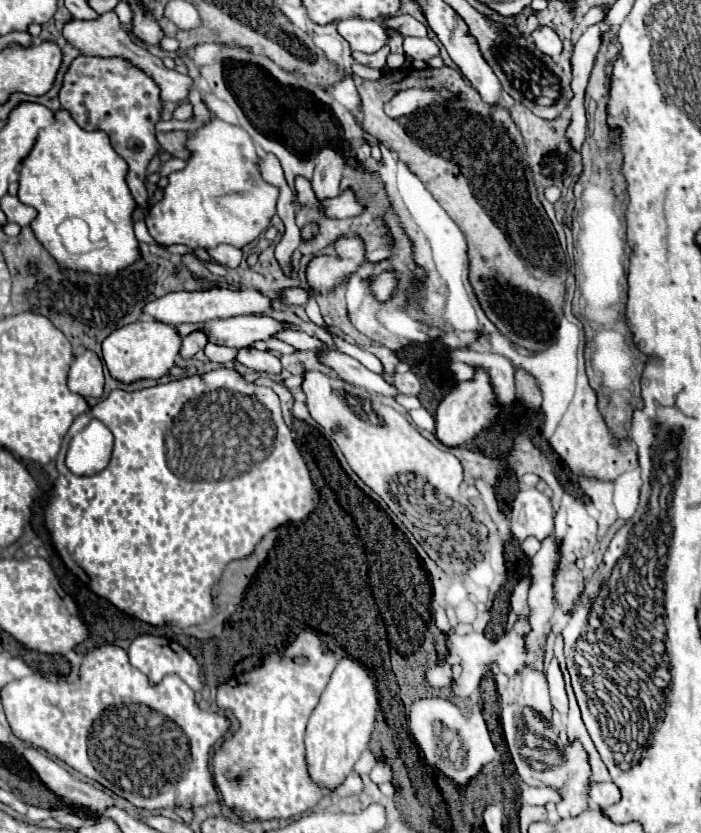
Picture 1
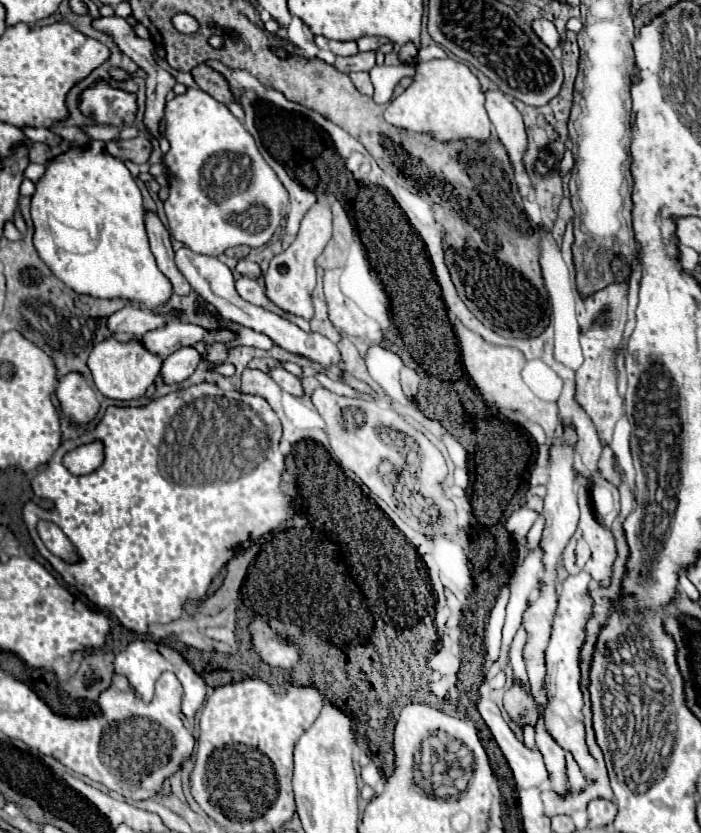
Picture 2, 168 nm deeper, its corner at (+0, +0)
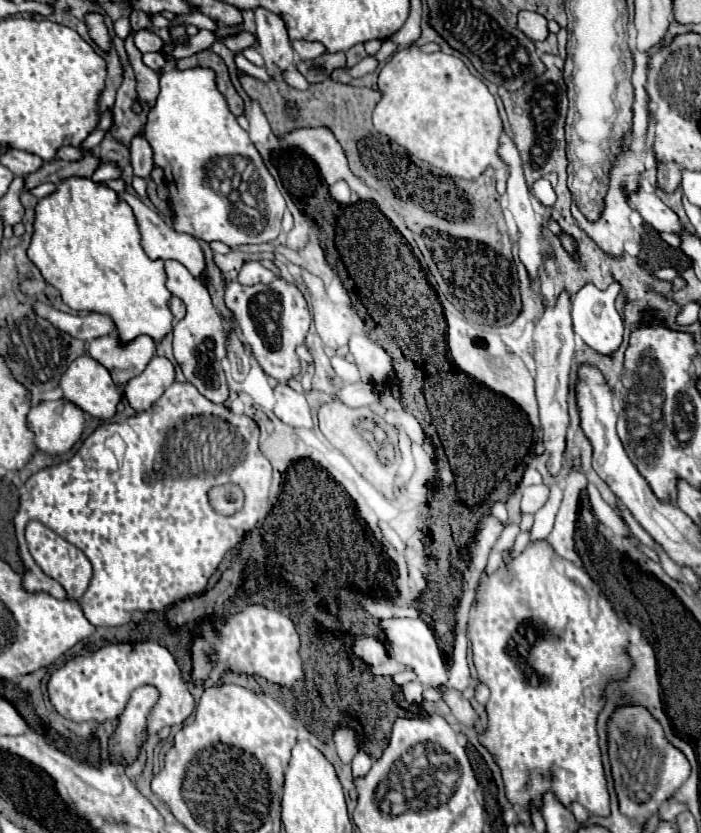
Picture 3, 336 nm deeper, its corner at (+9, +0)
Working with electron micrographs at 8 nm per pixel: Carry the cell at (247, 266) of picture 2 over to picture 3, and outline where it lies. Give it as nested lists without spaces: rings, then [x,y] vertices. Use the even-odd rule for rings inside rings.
[[[245,262],[237,280],[245,286],[253,286],[253,284],[271,284],[273,282],[273,272],[269,272],[267,268],[261,266],[261,262]]]

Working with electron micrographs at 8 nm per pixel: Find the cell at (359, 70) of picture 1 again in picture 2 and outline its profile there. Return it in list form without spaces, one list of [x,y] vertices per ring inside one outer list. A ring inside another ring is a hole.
[[[352,72],[350,78],[352,78],[354,86],[356,86],[362,94],[368,94],[368,96],[374,94],[374,86],[372,86],[372,80],[370,80],[370,74],[368,74],[368,72]]]

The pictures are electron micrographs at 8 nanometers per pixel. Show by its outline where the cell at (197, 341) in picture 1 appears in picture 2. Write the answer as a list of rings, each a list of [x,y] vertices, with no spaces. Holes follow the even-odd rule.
[[[182,346],[180,350],[176,350],[174,354],[170,354],[164,364],[162,364],[162,376],[168,384],[172,382],[182,382],[188,376],[192,376],[192,372],[196,370],[200,362],[200,354],[196,348],[192,346]]]

